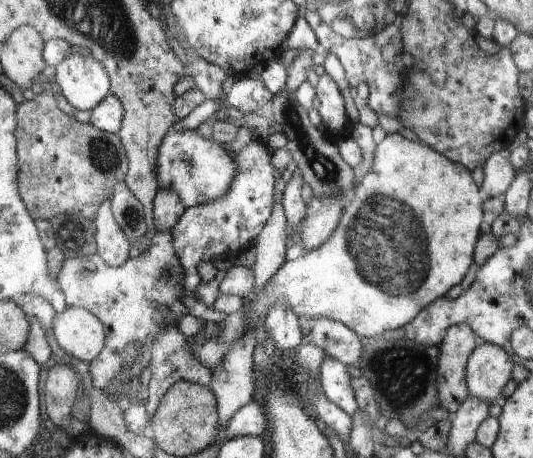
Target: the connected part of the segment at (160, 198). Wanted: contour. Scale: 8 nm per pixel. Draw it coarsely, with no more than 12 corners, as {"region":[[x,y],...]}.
{"region":[[159,189],[152,213],[157,232],[173,230],[186,209]]}

